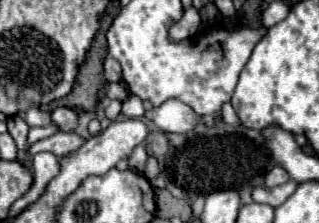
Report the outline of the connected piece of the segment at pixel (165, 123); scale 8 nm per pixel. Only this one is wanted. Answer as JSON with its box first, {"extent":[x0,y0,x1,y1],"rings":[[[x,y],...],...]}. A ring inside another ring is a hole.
{"extent":[144,100,198,132],"rings":[[[168,100],[162,106],[152,108],[144,116],[166,132],[190,132],[198,124],[198,116],[194,114],[194,110],[180,100]]]}

